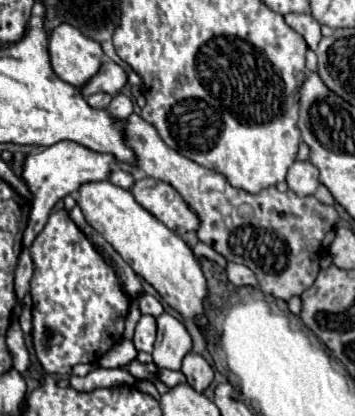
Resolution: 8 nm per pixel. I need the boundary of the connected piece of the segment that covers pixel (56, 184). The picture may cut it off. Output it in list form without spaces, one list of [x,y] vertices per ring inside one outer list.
[[[69,140],[57,142],[57,144],[37,152],[37,154],[29,154],[25,158],[25,162],[23,162],[23,172],[21,174],[23,174],[23,180],[25,180],[27,188],[33,194],[33,208],[31,208],[29,224],[27,224],[25,234],[23,234],[23,244],[31,246],[33,238],[43,230],[49,212],[53,210],[53,206],[61,198],[65,198],[73,190],[79,190],[87,182],[107,180],[109,178],[109,168],[111,168],[113,162],[115,162],[113,156],[93,152],[93,150],[85,148],[85,146],[81,146],[77,142],[69,142]]]

